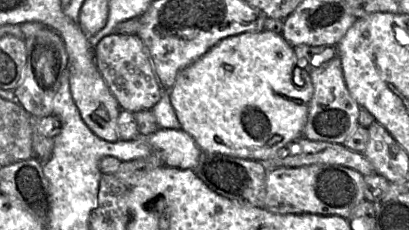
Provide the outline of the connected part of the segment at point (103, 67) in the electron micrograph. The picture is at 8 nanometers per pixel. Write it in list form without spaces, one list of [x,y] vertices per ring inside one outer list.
[[[112,33],[101,39],[94,48],[95,64],[121,109],[136,112],[151,109],[162,97],[148,48],[137,34]]]

